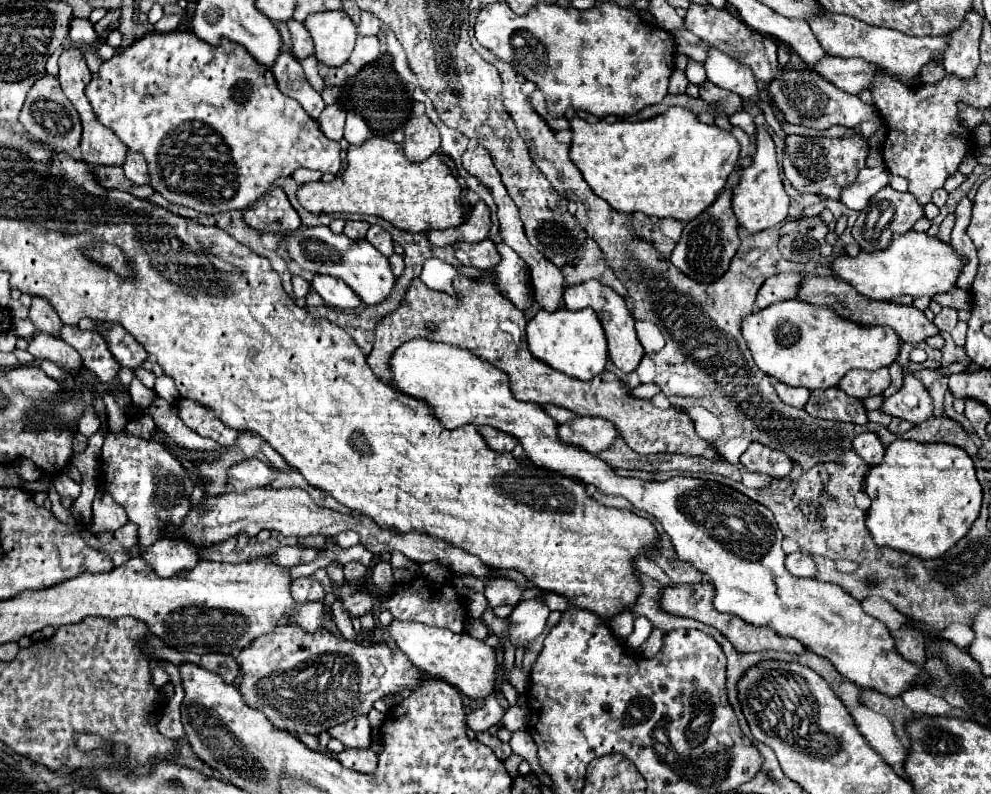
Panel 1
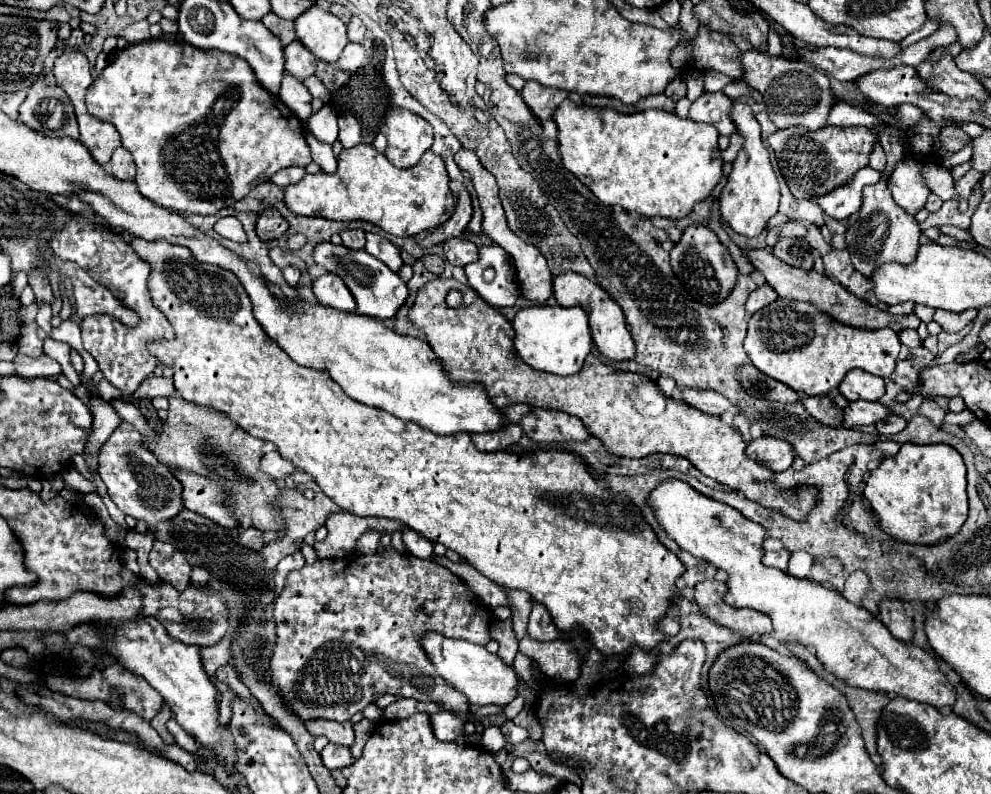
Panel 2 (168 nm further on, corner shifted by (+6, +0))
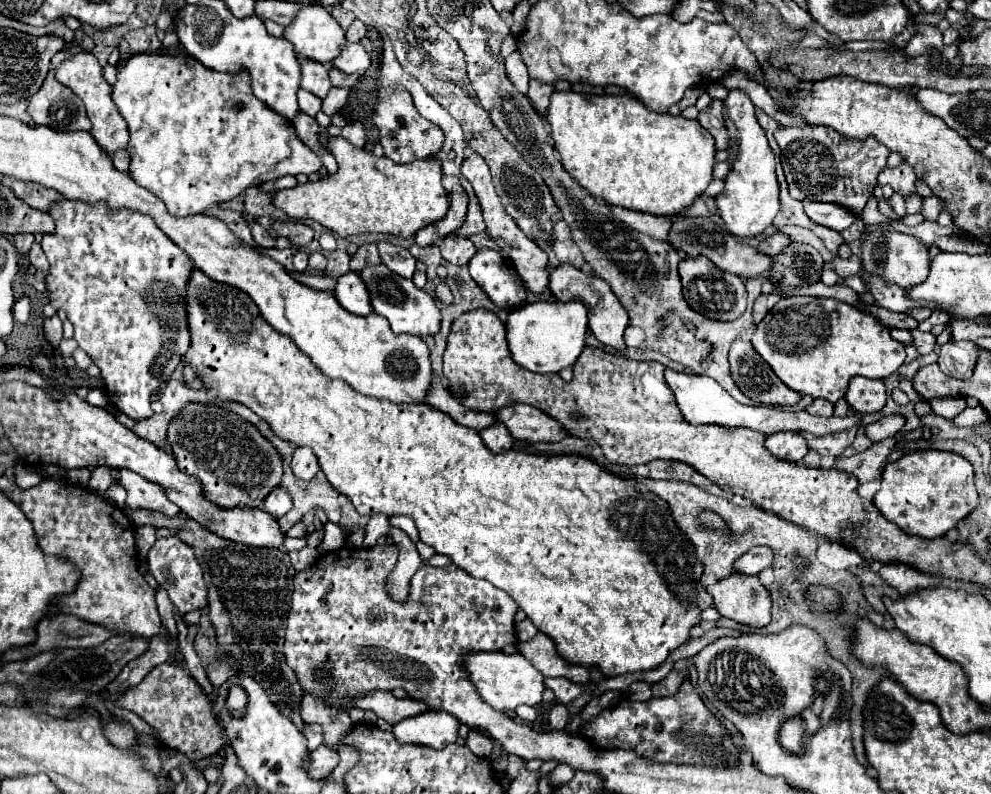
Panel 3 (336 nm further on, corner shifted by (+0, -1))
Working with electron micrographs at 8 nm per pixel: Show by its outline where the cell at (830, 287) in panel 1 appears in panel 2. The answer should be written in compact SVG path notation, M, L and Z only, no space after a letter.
M757 249L757 251L747 251L745 253L747 261L759 271L763 273L765 281L779 293L779 297L785 297L789 301L809 301L813 303L817 309L821 309L823 313L831 315L835 321L843 323L843 325L851 325L851 327L865 327L865 329L883 329L889 327L893 331L901 331L901 329L917 329L921 325L921 321L917 319L915 313L911 315L891 315L887 311L881 311L873 305L869 305L867 301L855 297L853 293L849 293L841 283L829 279L827 275L817 273L815 269L811 271L803 271L803 269L795 269L783 261L779 261L773 253L765 251L765 249Z

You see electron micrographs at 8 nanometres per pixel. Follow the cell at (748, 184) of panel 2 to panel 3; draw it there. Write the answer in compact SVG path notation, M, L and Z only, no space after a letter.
M731 90L729 96L723 100L723 116L725 126L729 130L729 162L731 170L725 178L725 190L717 196L717 208L727 224L727 230L741 238L751 238L761 234L773 218L781 210L779 202L779 184L775 174L775 154L755 118L755 106L751 98L741 90Z

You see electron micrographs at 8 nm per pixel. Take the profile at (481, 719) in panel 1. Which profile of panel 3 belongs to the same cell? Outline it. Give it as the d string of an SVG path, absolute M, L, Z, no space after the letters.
M437 710L421 712L413 718L405 718L393 726L393 734L397 734L399 742L417 742L423 746L433 746L435 750L445 748L449 742L457 740L459 722Z

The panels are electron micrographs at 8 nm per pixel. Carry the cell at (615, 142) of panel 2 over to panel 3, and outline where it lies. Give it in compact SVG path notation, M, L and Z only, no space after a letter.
M553 92L547 110L551 136L561 154L565 170L593 196L605 198L613 206L647 212L655 216L675 216L689 208L713 180L715 140L697 122L683 116L657 114L631 96L593 96L577 92Z

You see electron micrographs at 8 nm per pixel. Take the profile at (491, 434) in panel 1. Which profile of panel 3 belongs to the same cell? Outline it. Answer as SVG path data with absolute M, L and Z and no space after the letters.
M495 422L493 426L485 428L479 432L485 446L491 450L491 452L505 452L505 450L511 450L513 446L513 436L509 436L509 430L501 424L501 422Z

